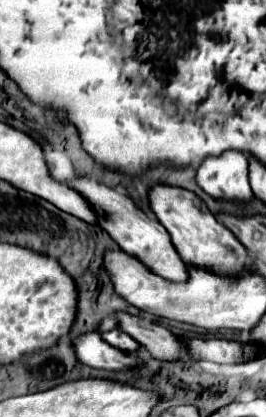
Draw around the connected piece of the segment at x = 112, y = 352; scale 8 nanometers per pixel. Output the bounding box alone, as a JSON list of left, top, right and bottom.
[73,332,139,372]

